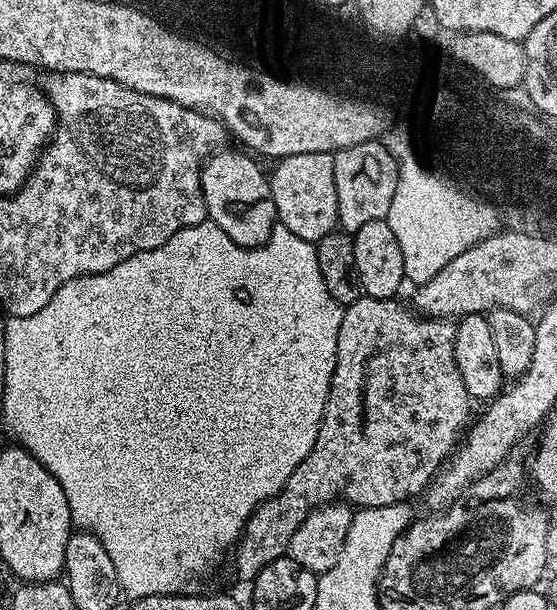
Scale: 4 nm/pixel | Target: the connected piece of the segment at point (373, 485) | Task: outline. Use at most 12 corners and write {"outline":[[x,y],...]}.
{"outline":[[343,309],[317,443],[249,515],[246,583],[322,505],[410,502],[468,428],[454,320]]}

